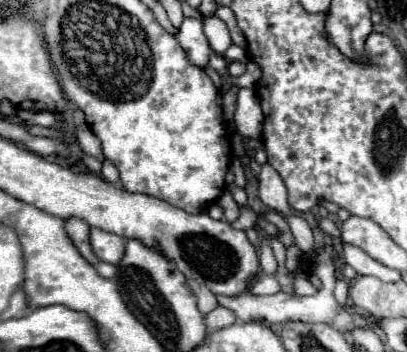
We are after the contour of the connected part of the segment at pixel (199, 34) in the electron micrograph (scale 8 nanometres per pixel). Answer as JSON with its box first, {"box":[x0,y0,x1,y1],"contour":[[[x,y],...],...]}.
{"box":[178,17,212,67],"contour":[[[184,17],[180,29],[178,29],[178,43],[182,45],[182,49],[188,53],[190,57],[190,63],[196,65],[196,67],[206,67],[208,65],[208,55],[212,53],[210,51],[210,45],[208,45],[208,39],[202,31],[202,19],[196,19],[196,17]]]}

